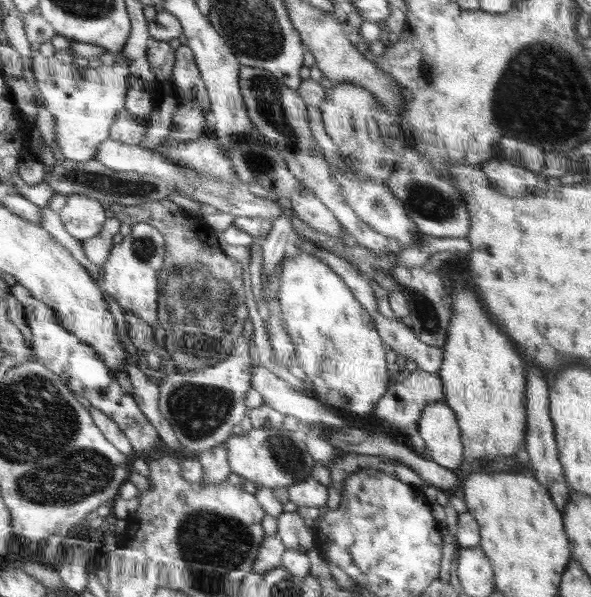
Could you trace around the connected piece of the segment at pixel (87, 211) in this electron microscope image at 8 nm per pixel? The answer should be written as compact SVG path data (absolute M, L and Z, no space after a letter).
M68 194L63 208L57 213L63 227L81 242L97 235L107 219L101 202L81 194Z

